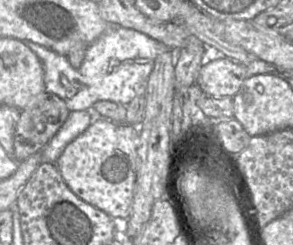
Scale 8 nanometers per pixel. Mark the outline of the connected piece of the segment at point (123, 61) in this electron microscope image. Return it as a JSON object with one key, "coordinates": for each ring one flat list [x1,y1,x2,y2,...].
{"coordinates":[[110,26,100,38,88,46,82,65,74,69,67,56,34,42,23,42,37,55,42,64,45,92,61,98,70,111,66,121,41,150,41,163,52,164,56,164,65,147,82,134,95,118,103,118,92,113,93,104,104,100,126,106,135,97,138,85,148,79,157,56,167,49,141,32]]}

